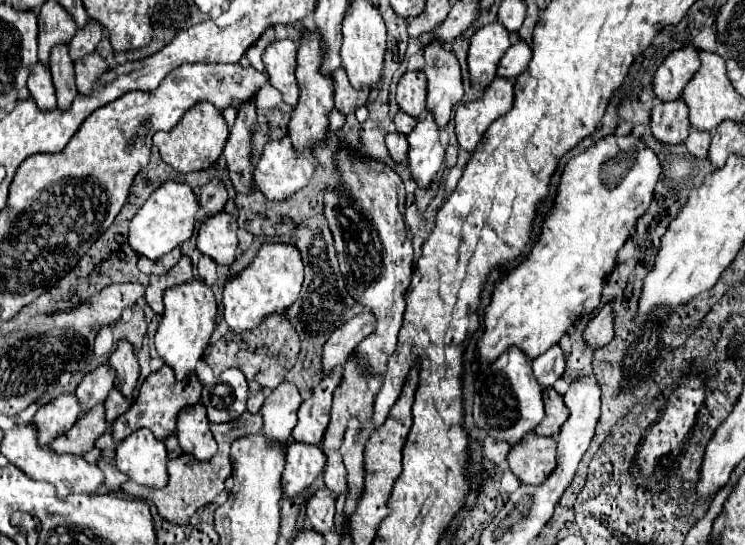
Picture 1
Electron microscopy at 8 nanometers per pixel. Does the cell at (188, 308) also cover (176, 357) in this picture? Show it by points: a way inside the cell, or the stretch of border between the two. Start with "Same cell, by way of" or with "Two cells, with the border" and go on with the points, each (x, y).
Same cell, by way of (177, 349)

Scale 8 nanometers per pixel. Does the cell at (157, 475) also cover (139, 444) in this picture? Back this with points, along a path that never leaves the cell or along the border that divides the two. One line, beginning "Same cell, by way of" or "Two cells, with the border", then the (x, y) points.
Same cell, by way of (151, 460)

